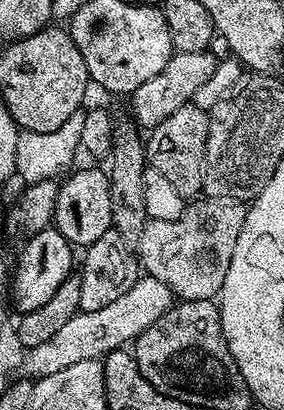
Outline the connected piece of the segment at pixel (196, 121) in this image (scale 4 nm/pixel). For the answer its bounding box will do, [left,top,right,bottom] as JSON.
[146,105,209,197]

